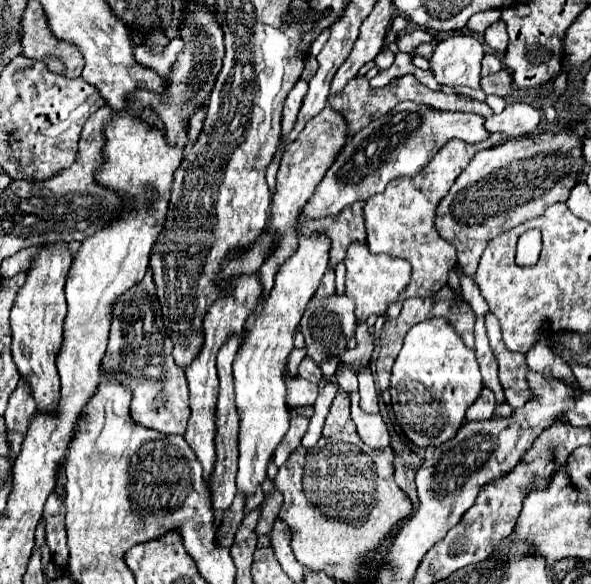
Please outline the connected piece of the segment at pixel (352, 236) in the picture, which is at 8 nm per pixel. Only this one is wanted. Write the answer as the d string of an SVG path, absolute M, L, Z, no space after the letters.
M356 203L352 207L346 207L336 217L324 217L324 219L310 219L300 225L302 235L314 235L324 233L330 237L330 267L336 269L338 263L344 261L346 249L352 243L366 243L366 229L364 229L364 217L362 217L362 203Z

